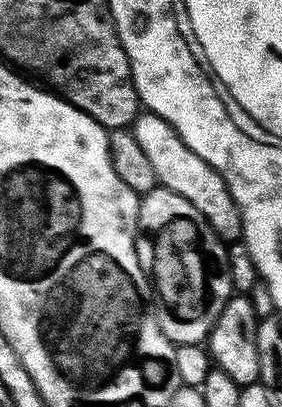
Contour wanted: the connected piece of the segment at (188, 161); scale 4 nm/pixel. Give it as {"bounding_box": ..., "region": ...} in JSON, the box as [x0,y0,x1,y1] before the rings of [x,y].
{"bounding_box":[151,149,244,240],"region":[[[187,149],[179,150],[172,151],[169,155],[156,153],[151,156],[153,167],[159,175],[159,182],[168,190],[177,191],[179,195],[186,197],[186,201],[190,201],[190,205],[194,205],[194,209],[198,209],[198,213],[206,217],[206,221],[221,239],[239,240],[244,234],[244,222],[240,216],[240,207],[234,201],[226,181],[220,176],[219,171],[215,171],[209,163],[202,161],[198,153]]]}

